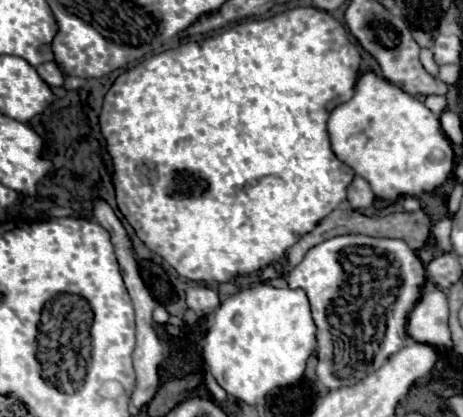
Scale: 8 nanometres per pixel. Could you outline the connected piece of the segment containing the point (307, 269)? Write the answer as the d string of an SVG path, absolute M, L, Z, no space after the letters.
M344 234L324 240L310 248L304 260L290 270L288 286L302 288L308 294L312 316L318 326L318 366L316 374L320 382L334 390L344 386L354 386L354 382L376 372L394 352L404 348L408 342L406 316L420 298L420 288L424 284L424 266L418 256L402 240L372 238L364 234Z

